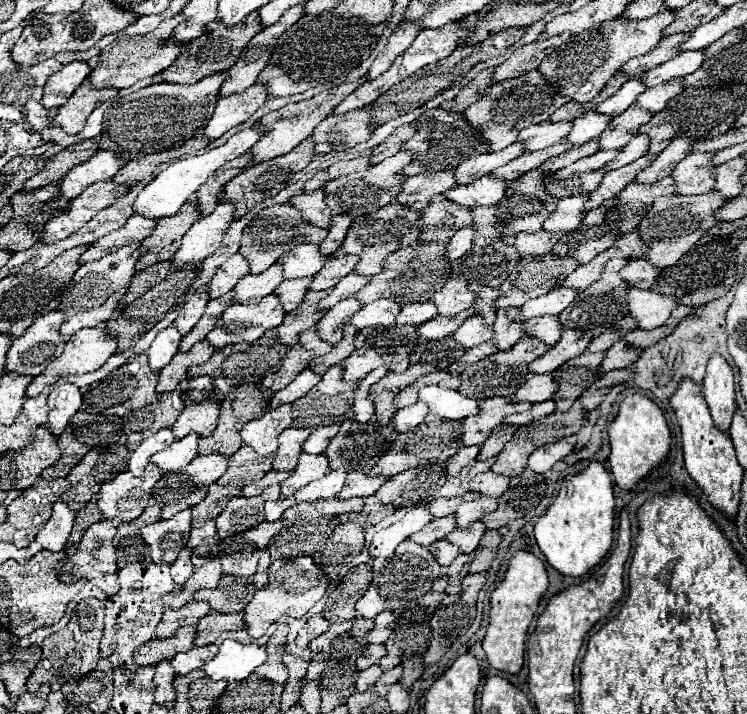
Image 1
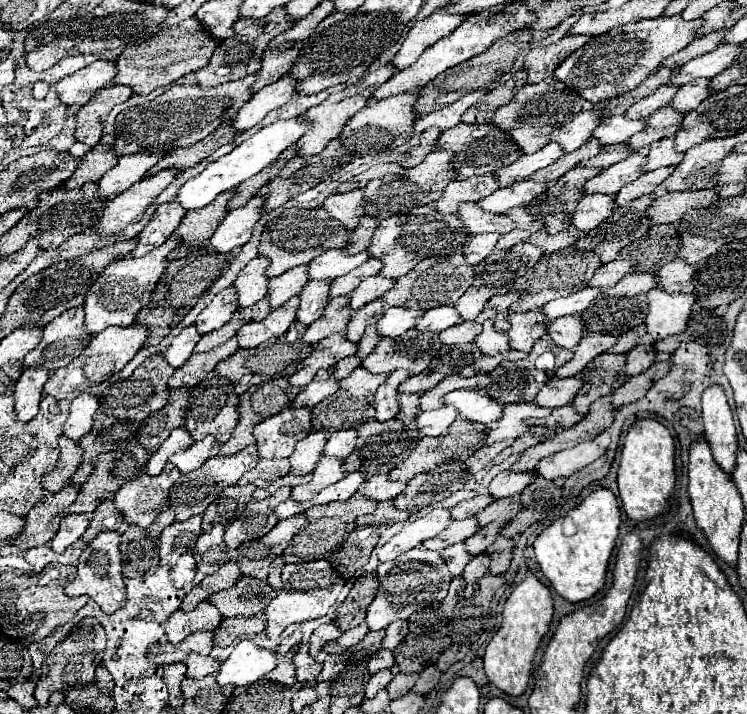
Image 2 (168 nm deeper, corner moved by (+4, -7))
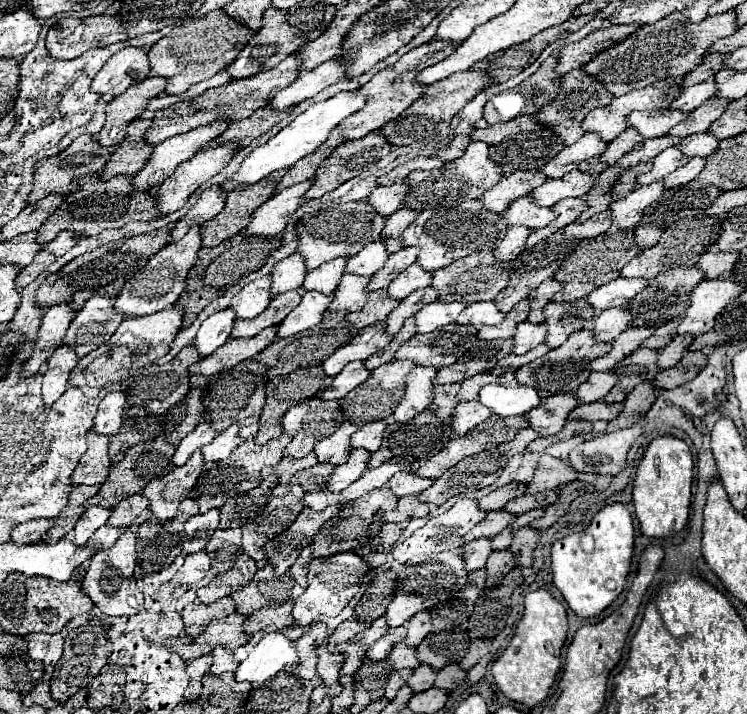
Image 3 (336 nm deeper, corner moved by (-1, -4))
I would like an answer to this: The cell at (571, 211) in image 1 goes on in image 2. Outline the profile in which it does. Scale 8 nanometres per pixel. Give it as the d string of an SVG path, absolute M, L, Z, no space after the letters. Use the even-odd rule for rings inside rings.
M604 194L584 196L576 206L576 212L572 216L572 226L582 232L588 232L598 224L602 224L602 220L608 218L612 210L614 210L614 196L604 196Z

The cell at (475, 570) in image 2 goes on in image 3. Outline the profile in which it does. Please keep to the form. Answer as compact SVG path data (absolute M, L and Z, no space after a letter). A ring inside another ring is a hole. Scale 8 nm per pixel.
M495 551L487 559L487 585L497 585L515 567L517 557L511 551Z

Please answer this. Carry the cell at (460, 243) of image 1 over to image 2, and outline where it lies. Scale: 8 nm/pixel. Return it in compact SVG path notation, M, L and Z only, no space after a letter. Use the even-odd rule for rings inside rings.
M478 234L472 236L468 240L466 246L462 246L462 256L464 260L468 260L470 264L478 264L484 260L484 256L488 256L494 250L498 236L496 234Z

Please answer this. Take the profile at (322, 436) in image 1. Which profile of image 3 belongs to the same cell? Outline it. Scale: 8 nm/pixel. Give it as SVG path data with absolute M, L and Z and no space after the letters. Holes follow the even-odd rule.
M385 419L367 423L361 431L357 431L353 435L351 445L353 447L363 447L367 451L377 451L381 447L381 443L383 443L383 431L385 431L385 427L387 427Z

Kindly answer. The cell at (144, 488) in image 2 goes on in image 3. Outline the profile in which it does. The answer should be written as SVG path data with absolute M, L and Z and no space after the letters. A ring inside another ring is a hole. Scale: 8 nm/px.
M195 451L187 465L177 467L161 479L149 481L149 485L141 493L151 501L151 511L159 521L175 517L179 503L183 499L189 499L189 491L197 483L197 473L201 473L205 465L207 463L203 461L201 451Z

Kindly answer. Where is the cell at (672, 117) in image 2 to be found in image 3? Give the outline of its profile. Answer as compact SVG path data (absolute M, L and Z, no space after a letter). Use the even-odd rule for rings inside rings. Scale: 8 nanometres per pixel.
M715 97L715 99L709 99L707 103L703 103L701 107L697 107L689 119L681 121L677 127L671 129L671 135L677 135L677 137L687 137L687 135L693 135L693 133L703 133L711 127L713 121L717 121L725 109L727 109L729 101L723 101L723 97Z

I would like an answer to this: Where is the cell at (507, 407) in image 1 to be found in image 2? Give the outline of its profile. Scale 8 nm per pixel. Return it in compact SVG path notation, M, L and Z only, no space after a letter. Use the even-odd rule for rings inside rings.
M528 402L520 404L504 404L504 412L500 420L496 420L486 432L486 446L494 442L502 442L506 438L518 438L528 430L526 418L546 418L550 416L550 408L540 408Z

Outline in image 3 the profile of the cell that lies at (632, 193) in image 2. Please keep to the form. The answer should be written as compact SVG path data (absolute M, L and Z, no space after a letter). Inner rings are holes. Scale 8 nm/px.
M693 157L693 159L689 161L689 165L683 165L681 169L669 173L669 175L665 177L665 185L667 185L667 187L679 187L679 185L685 185L685 183L693 181L693 179L701 173L701 169L705 167L705 161L707 161L705 157Z

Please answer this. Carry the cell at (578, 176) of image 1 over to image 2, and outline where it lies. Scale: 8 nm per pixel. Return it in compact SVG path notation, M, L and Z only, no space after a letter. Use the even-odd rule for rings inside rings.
M632 152L628 158L604 168L600 174L584 182L582 192L584 194L616 194L624 184L636 180L642 172L638 170L644 162L644 156L640 152Z

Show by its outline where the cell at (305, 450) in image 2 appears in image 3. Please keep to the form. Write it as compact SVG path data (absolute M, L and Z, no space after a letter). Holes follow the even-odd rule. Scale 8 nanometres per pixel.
M343 423L331 437L325 437L321 439L317 445L315 445L315 455L317 459L323 463L323 461L329 461L333 465L341 465L349 459L349 453L353 451L351 447L351 435L361 429L361 425L353 425L353 423Z

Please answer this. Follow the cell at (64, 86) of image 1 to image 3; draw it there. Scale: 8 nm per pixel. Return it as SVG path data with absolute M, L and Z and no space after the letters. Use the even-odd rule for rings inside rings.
M127 47L115 53L95 75L91 89L99 95L121 95L131 85L151 77L149 57L143 47Z

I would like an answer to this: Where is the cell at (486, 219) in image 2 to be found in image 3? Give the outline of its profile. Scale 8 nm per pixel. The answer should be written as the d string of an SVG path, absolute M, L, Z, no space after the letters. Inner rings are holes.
M523 197L513 205L509 205L503 217L509 225L525 225L531 229L541 229L549 225L557 215L549 207L539 207L531 197Z

